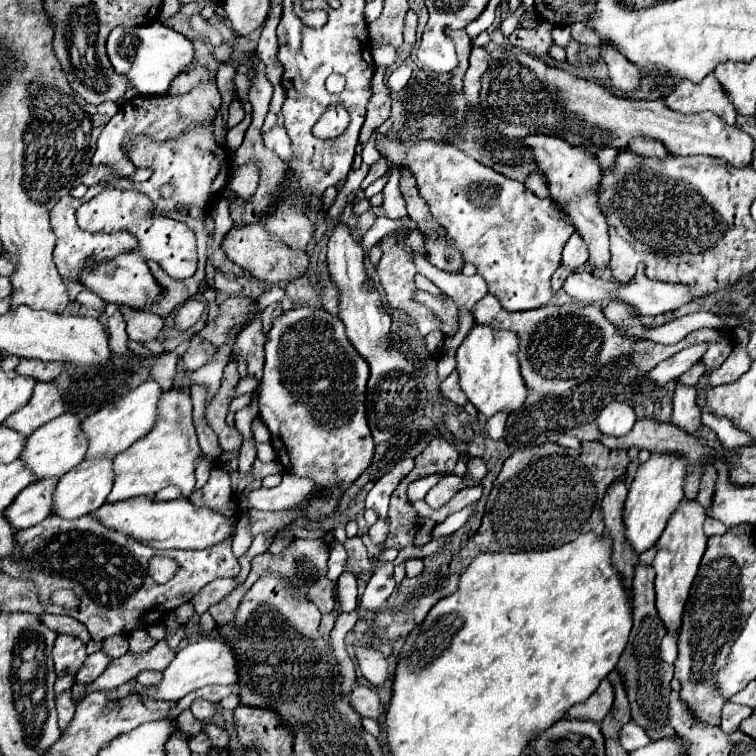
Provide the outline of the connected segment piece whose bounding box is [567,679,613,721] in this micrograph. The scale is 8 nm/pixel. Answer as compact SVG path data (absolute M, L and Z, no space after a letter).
M607 679L601 681L597 691L583 703L573 705L567 711L567 717L571 719L589 719L589 721L601 721L613 705L613 687Z

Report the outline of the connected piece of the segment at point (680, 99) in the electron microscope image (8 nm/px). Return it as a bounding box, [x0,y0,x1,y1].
[665,73,737,125]

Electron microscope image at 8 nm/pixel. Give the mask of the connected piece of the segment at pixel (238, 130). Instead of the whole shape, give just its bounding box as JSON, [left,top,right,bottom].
[227,107,251,151]

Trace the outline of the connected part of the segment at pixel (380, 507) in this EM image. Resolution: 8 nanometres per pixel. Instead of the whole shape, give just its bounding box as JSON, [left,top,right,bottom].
[365,459,413,517]

